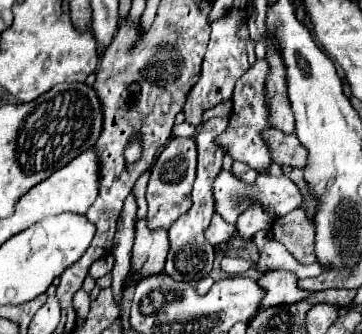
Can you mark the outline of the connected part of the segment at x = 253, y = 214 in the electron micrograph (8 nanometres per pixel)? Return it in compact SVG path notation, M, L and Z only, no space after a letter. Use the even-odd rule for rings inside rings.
M259 205L249 207L245 213L241 213L241 217L237 219L237 233L241 239L251 239L257 231L269 229L271 227L271 217L267 213L263 213L263 209L259 209Z

